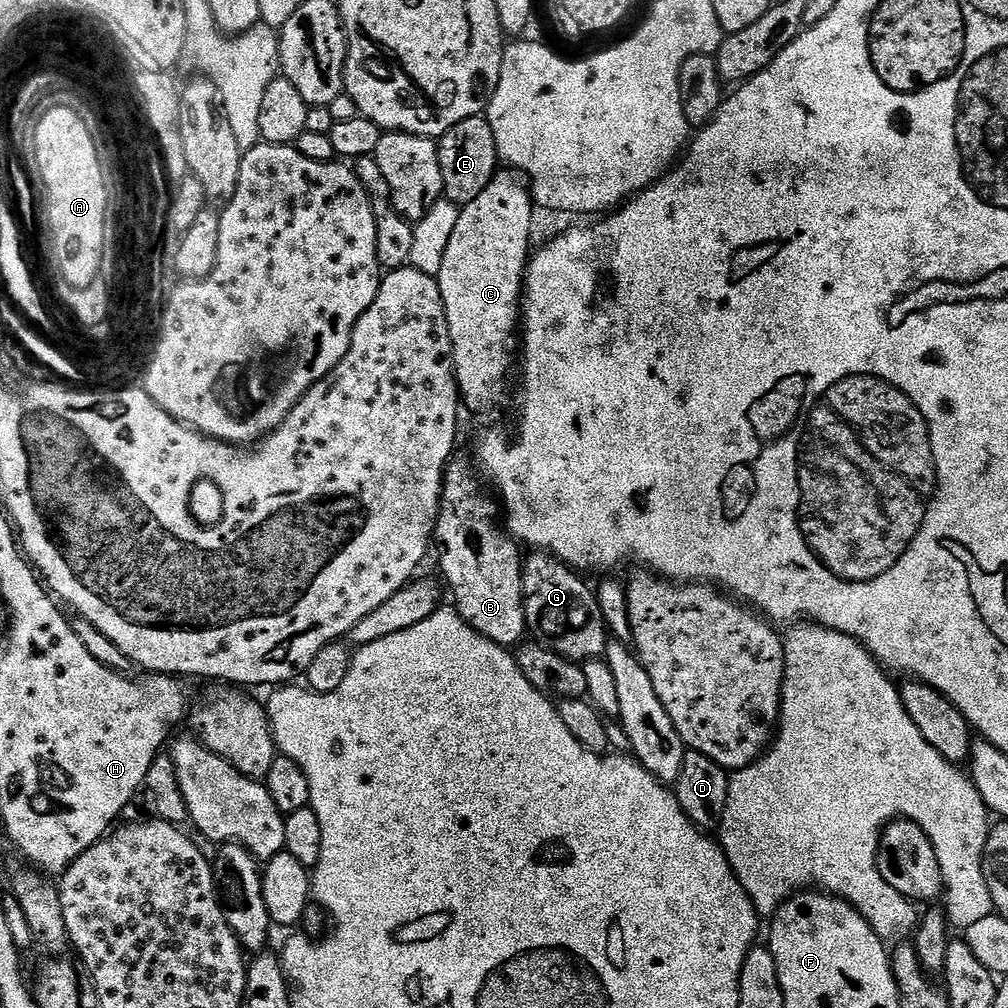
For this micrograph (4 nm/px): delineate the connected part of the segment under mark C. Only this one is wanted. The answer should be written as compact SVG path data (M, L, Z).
M501 167L496 175L474 198L474 202L463 205L460 208L458 226L454 226L454 234L450 234L450 243L446 246L446 255L442 258L442 270L436 275L436 281L442 294L442 306L446 310L446 326L450 330L450 342L452 343L452 368L456 371L456 384L460 387L460 398L465 409L472 412L492 412L504 404L508 396L508 379L512 376L512 355L518 352L518 325L522 320L522 297L524 295L524 277L528 270L530 249L532 244L532 212L534 213L534 201L527 180L514 168Z

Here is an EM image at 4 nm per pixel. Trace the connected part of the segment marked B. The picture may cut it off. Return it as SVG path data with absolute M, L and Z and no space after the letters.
M453 458L444 470L444 489L440 495L440 513L436 515L435 547L440 547L440 572L452 591L451 603L460 617L478 634L490 638L499 648L511 649L525 639L528 632L524 591L522 590L522 548L496 521L498 504L484 493L485 485L471 463Z

